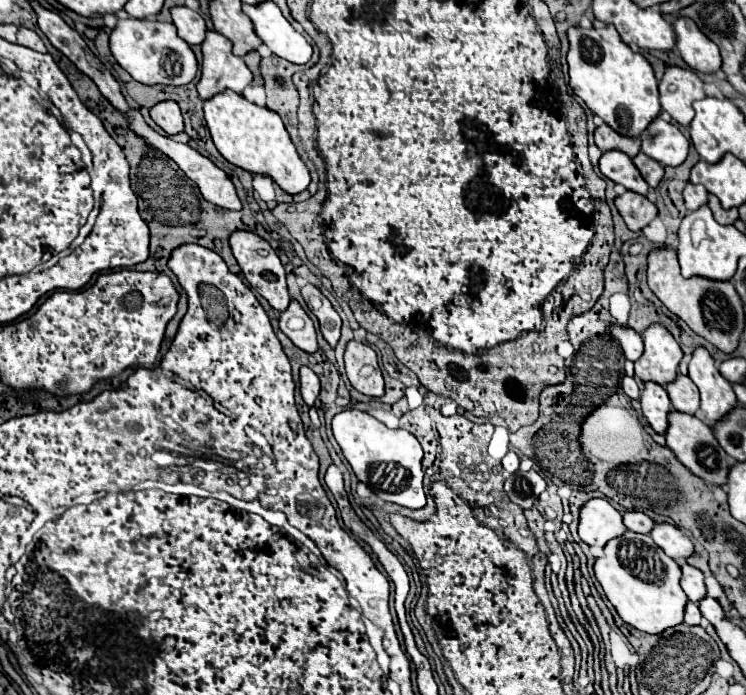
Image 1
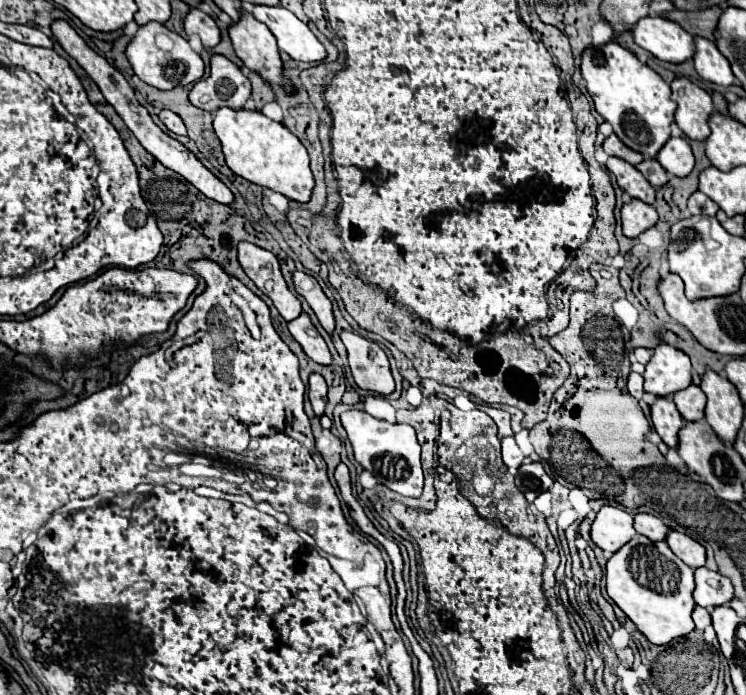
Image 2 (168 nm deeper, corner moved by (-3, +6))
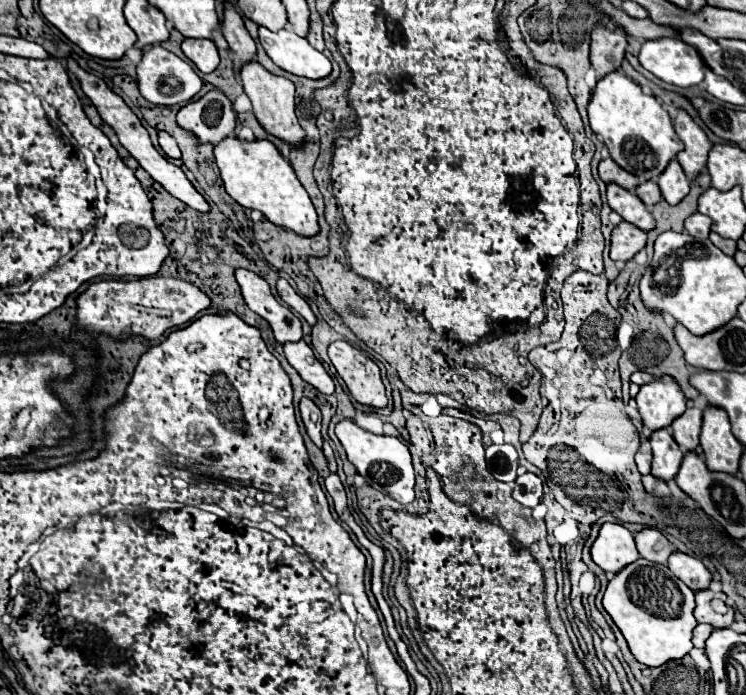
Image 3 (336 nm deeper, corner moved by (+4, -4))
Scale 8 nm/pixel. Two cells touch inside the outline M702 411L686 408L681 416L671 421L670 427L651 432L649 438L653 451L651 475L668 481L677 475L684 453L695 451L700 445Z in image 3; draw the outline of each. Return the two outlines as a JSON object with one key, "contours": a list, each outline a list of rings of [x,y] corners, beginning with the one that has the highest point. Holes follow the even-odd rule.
{"contours":[[[[696,407],[686,408],[685,412],[673,419],[670,424],[673,439],[684,453],[695,451],[700,445],[701,428],[702,411]]],[[[670,427],[652,431],[649,441],[653,451],[651,475],[663,481],[673,479],[681,467],[684,452],[673,439]]]]}

